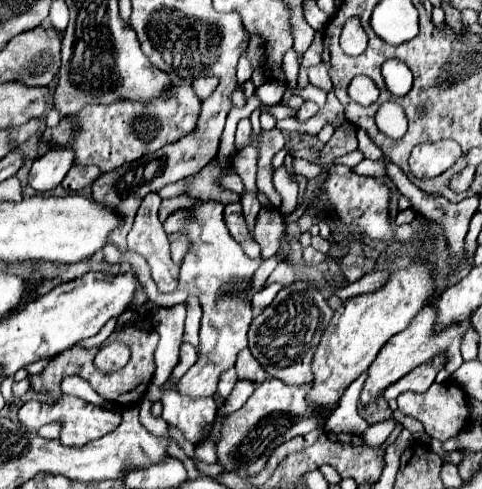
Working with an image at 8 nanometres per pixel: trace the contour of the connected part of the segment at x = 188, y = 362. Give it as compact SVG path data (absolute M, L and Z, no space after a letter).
M183 343L183 345L181 345L181 357L179 357L179 363L177 363L175 371L172 372L171 381L177 383L181 375L183 375L195 361L197 361L197 351L195 351L195 347L193 347L191 343Z

